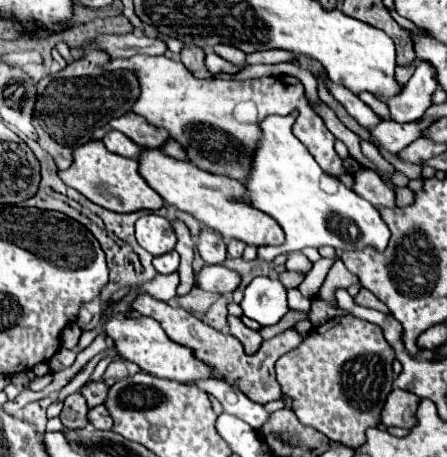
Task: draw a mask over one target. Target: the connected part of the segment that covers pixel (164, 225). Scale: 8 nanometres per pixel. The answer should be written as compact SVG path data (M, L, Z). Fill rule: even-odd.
M147 213L135 223L135 237L137 243L153 257L173 251L177 243L171 223L165 217L159 217L155 213Z

